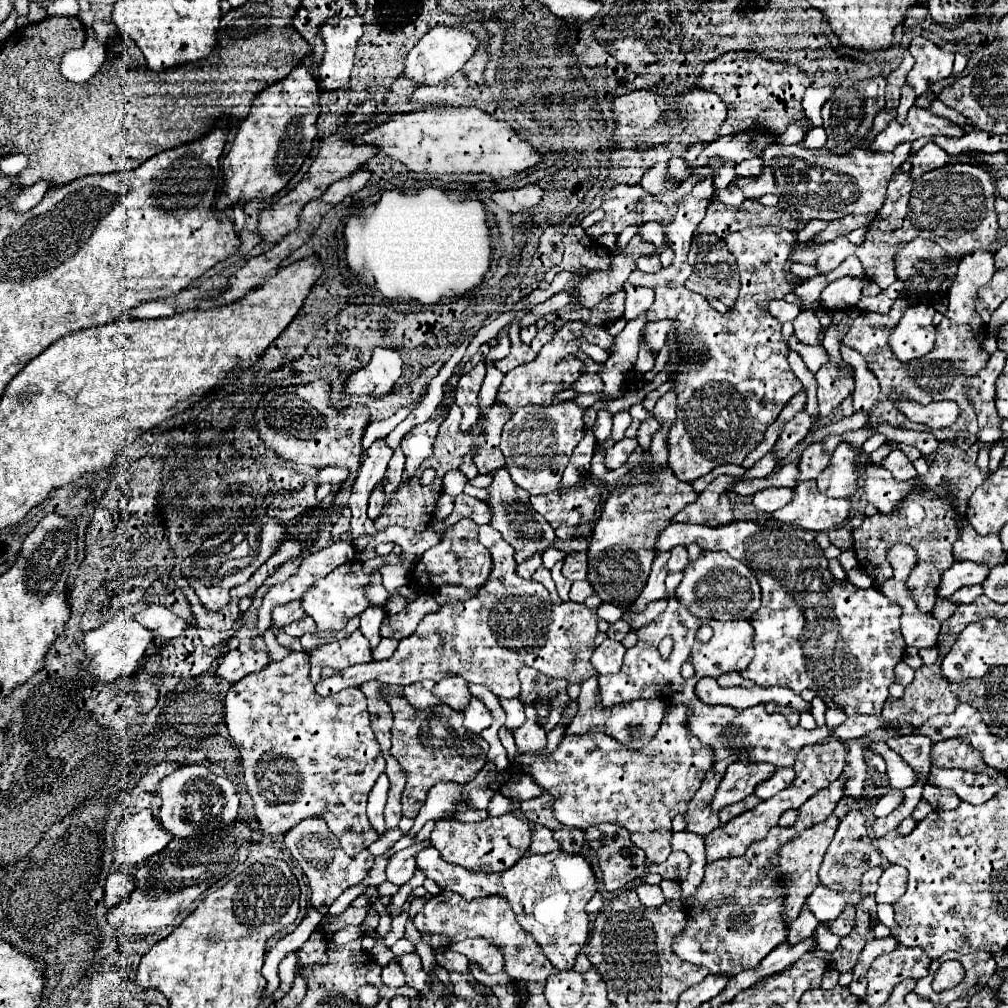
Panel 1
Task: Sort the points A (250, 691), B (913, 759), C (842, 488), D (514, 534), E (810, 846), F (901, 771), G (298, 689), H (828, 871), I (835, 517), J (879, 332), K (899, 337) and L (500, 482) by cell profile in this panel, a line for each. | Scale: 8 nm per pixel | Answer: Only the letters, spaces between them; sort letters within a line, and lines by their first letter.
A G
B
C
D L
E
F
H
I
J
K

